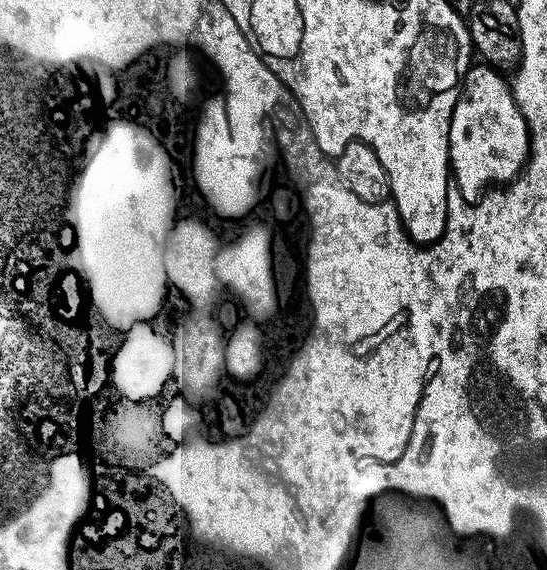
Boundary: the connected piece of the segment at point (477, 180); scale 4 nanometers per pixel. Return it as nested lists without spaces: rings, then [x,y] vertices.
[[[474,63],[461,82],[461,92],[457,95],[455,110],[449,123],[449,166],[452,183],[461,191],[465,200],[473,202],[490,186],[504,186],[516,178],[528,159],[529,127],[515,102],[510,81],[488,64]]]

